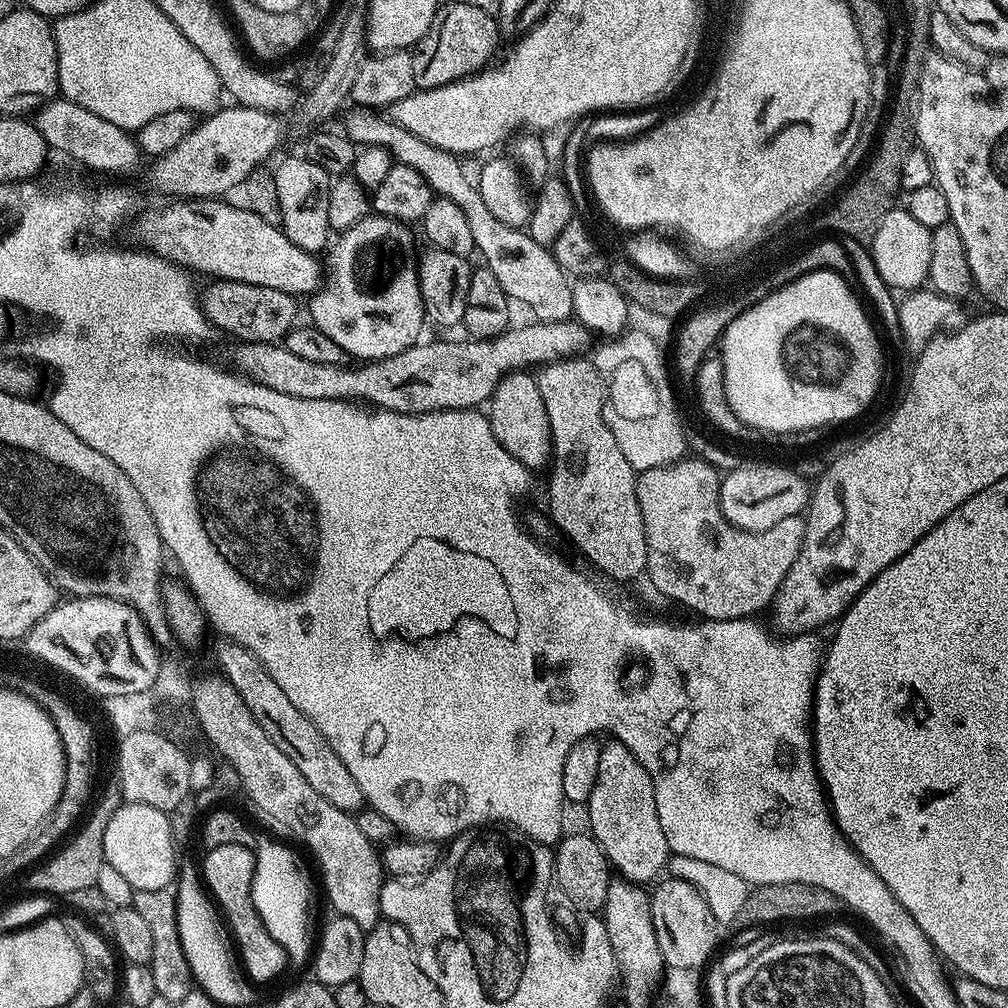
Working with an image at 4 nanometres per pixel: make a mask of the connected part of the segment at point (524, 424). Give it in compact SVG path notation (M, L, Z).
M528 370L507 372L492 392L490 407L486 415L490 422L490 430L494 430L494 438L502 442L502 450L510 454L518 462L522 462L529 470L537 470L549 463L552 458L552 431L550 418L546 418L546 402L542 402L542 394L536 385L536 377Z

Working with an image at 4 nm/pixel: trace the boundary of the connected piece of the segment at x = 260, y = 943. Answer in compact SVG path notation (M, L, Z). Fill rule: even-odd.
M214 846L203 854L202 884L215 907L222 913L223 923L234 941L235 951L240 951L238 960L243 975L256 986L282 975L284 967L290 964L288 955L270 934L270 930L266 930L252 897L252 883L256 873L255 851L246 846Z

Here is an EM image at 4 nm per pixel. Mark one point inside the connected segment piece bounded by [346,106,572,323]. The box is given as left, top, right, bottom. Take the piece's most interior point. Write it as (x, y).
(526, 269)

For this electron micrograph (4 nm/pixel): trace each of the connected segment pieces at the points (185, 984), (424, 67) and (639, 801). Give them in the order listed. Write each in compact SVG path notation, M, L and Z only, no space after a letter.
M169 886L162 890L135 890L132 893L131 907L146 921L150 930L150 962L148 969L154 974L154 990L159 999L166 1002L182 1002L194 990L190 962L182 946L178 926L177 889Z
M467 2L452 4L449 8L441 7L434 22L430 22L430 30L426 30L426 34L414 45L412 61L417 89L446 86L475 76L493 59L491 56L496 52L496 39L501 39L501 36L497 17Z
M608 742L601 747L598 779L594 782L586 811L591 836L602 846L609 865L615 871L617 868L620 871L617 873L628 883L648 886L661 875L660 871L665 871L670 853L666 834L662 834L662 822L658 822L654 782L646 766L630 754L625 744Z

